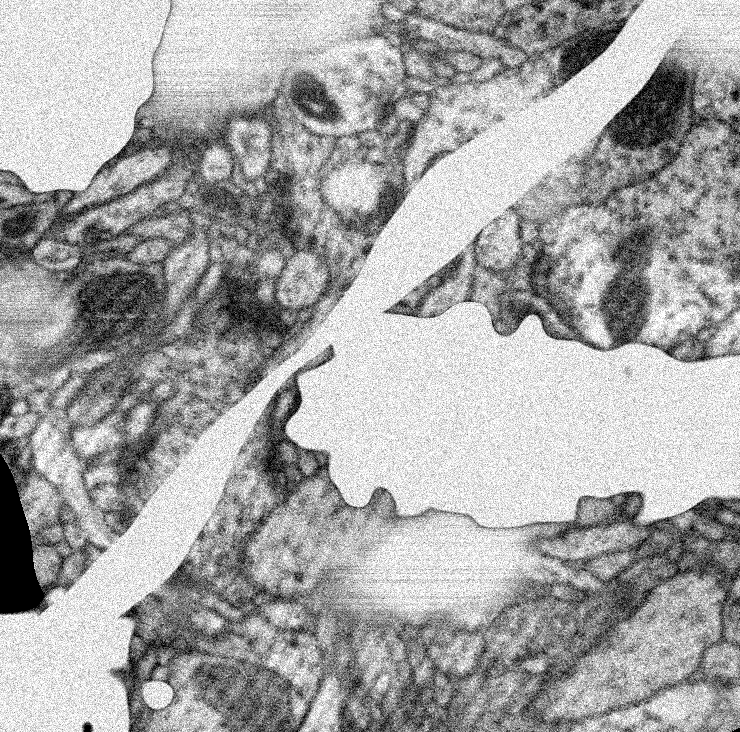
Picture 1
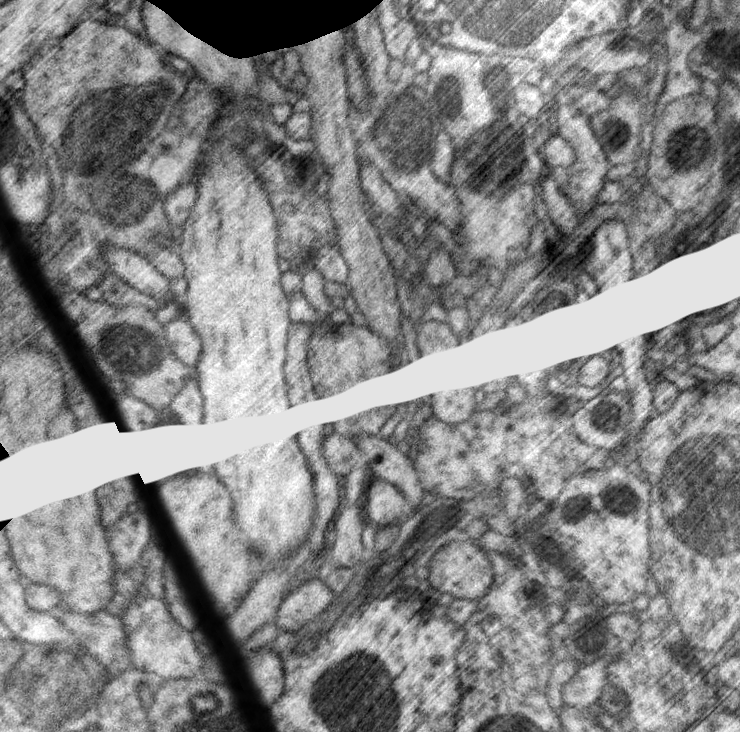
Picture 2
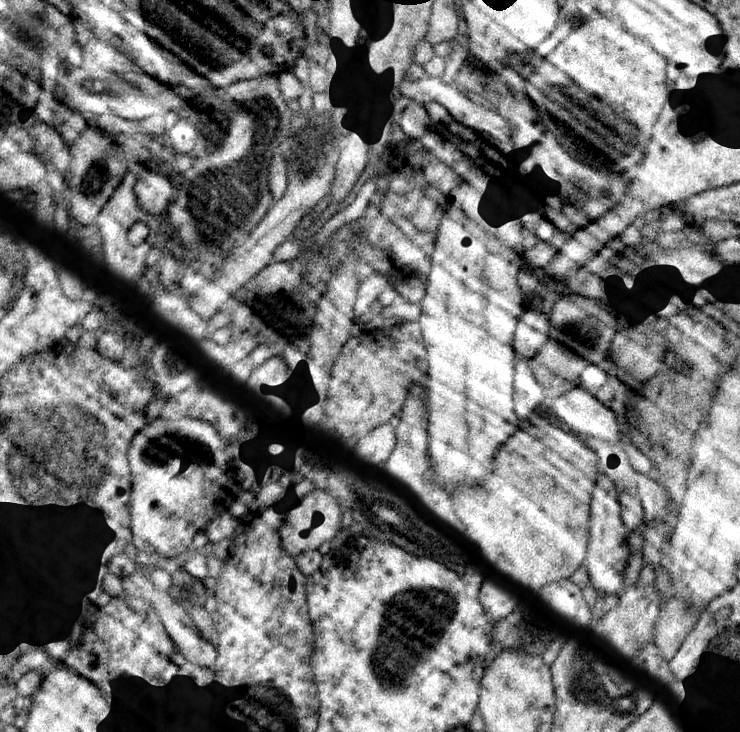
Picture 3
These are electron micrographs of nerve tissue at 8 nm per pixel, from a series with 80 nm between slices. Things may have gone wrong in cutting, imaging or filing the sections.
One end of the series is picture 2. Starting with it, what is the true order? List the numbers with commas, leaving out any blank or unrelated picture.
2, 3, 1

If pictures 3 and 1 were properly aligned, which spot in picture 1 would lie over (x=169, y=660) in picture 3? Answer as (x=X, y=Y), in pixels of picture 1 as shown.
(x=500, y=24)

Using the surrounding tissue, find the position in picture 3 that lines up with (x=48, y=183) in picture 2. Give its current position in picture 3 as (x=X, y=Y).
(x=648, y=170)

